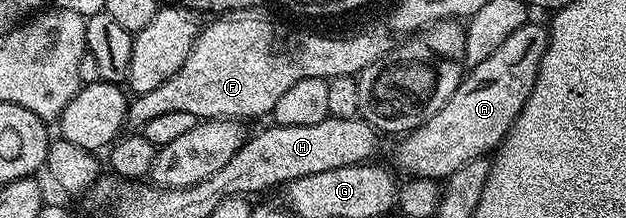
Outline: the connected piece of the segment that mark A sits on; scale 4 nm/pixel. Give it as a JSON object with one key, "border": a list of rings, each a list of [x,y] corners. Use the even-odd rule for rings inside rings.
{"border":[[[527,21],[504,45],[496,49],[480,65],[467,70],[462,83],[452,97],[431,119],[409,132],[398,147],[398,167],[410,177],[420,179],[449,179],[460,165],[489,156],[510,132],[511,125],[524,109],[540,69],[550,36],[547,28]]]}

